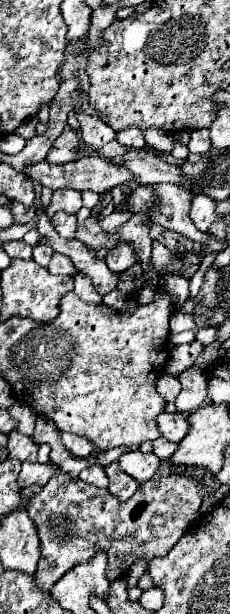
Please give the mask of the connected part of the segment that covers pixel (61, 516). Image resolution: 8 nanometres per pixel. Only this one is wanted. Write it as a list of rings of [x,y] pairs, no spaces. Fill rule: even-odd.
[[[57,471],[43,491],[33,495],[25,505],[41,539],[41,559],[35,573],[37,587],[49,593],[65,571],[87,563],[97,551],[107,553],[109,581],[121,579],[137,559],[151,561],[165,557],[199,517],[205,495],[207,489],[201,481],[185,475],[167,475],[139,485],[131,499],[119,501],[107,489],[81,483],[81,479]]]

